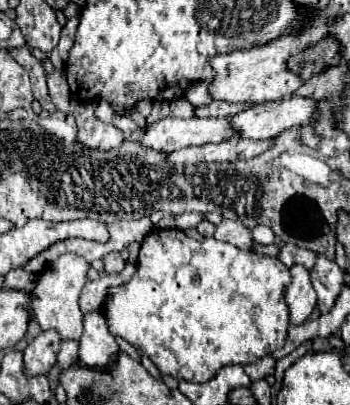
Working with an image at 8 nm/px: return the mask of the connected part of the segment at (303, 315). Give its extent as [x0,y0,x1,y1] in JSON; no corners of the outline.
[285,265,317,325]

